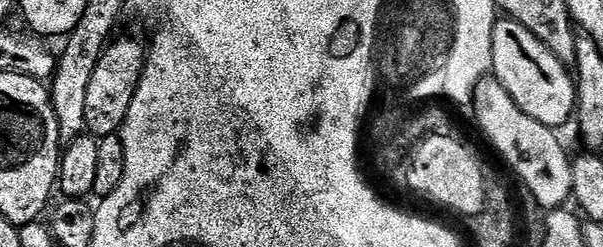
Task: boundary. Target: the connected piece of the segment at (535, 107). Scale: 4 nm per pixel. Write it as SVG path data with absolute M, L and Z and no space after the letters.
M509 17L499 18L494 24L494 65L492 68L493 78L508 89L512 101L528 113L540 125L551 129L559 129L566 122L573 120L578 105L578 88L575 76L571 68L560 62L556 53L544 45L524 25L515 23Z

